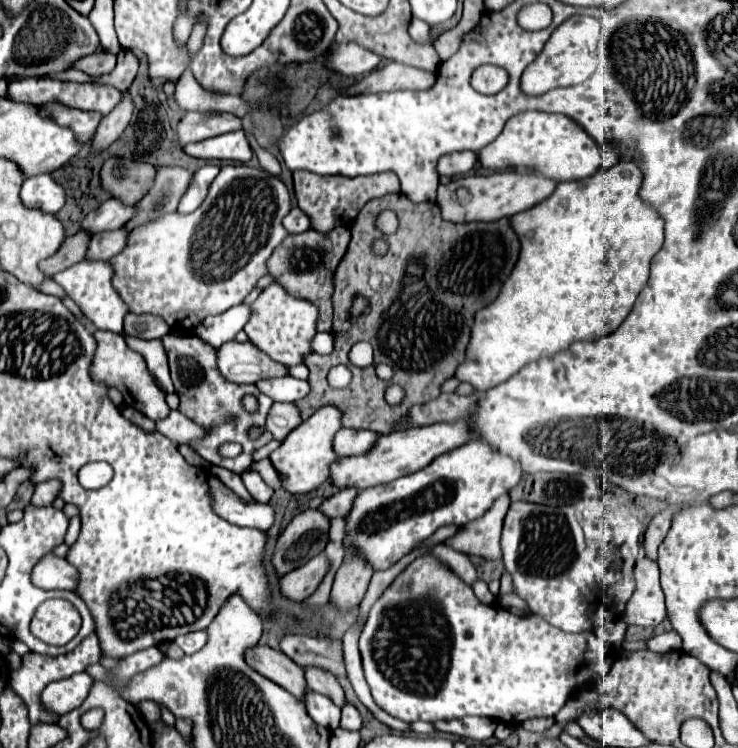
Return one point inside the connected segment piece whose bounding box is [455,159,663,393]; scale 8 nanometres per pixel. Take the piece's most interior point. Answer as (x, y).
(585, 251)

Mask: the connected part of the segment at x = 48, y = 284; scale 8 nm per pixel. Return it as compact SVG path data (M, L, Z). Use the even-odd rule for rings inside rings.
M47 279L47 281L44 281L39 287L37 287L37 290L45 294L54 295L58 298L66 296L64 290L53 281L53 279Z

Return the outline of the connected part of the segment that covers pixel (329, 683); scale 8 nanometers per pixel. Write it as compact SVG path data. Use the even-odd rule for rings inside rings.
M305 667L305 679L307 679L307 687L311 691L327 695L339 707L345 705L343 689L331 671L325 671L321 667Z

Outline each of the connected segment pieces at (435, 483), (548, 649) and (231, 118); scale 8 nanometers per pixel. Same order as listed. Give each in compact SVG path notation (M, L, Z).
M477 439L469 441L467 445L461 445L441 457L437 457L431 465L425 469L399 477L391 483L375 485L369 489L363 489L357 495L357 501L353 503L349 515L347 515L347 537L345 537L345 547L355 545L365 559L373 565L375 571L387 569L393 563L397 563L403 555L407 555L417 543L423 539L431 537L441 525L453 523L457 527L463 527L465 523L471 523L479 519L501 495L509 493L519 481L521 481L521 463L499 453L495 447L489 443Z
M429 551L409 563L375 601L359 637L359 651L375 703L407 723L483 715L501 723L519 725L531 717L555 717L577 687L599 675L607 677L613 665L609 649L595 633L571 635L541 617L517 617L499 605L483 605L473 595L473 589Z
M187 111L179 121L177 141L179 145L187 145L237 129L241 129L241 119L237 119L235 115L207 115L207 113Z

